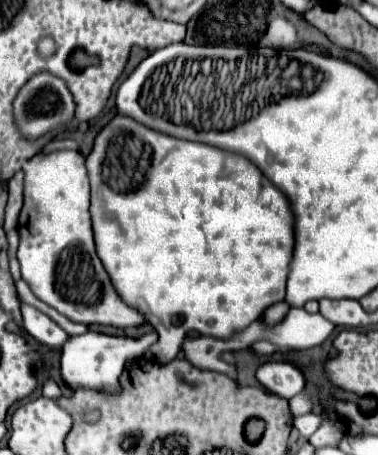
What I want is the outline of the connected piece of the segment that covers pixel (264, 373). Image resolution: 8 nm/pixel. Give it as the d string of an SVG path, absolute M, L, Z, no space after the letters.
M286 361L264 363L258 369L256 379L268 391L272 391L284 399L292 399L298 391L304 389L304 375L300 373L298 367L294 367L292 363L286 363Z

